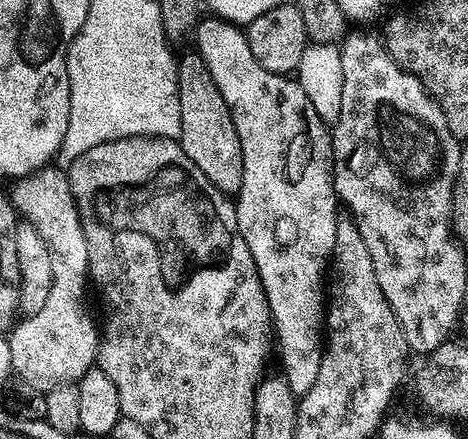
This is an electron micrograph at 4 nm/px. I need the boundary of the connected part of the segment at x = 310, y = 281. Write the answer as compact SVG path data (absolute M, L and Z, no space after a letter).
M215 16L201 17L200 23L196 26L195 42L195 49L202 56L202 60L206 60L206 68L210 68L210 76L214 76L214 84L218 84L218 92L222 92L222 100L226 100L226 104L232 107L234 128L238 128L238 140L242 144L242 188L234 198L238 228L242 232L242 240L246 240L246 248L250 248L250 252L254 256L258 276L262 280L262 288L266 292L266 300L270 304L274 338L278 343L278 358L280 354L280 362L284 365L282 376L287 380L288 387L296 395L302 396L306 392L310 392L310 387L313 386L314 380L318 376L318 364L322 353L322 331L326 326L326 271L330 266L338 217L338 211L336 211L338 199L336 190L332 187L332 139L330 130L326 123L320 119L318 112L314 112L314 104L310 104L310 96L306 96L306 92L300 87L299 81L295 77L266 72L266 68L262 68L262 64L258 64L258 60L254 60L254 56L250 52L248 35L239 25L225 22L223 18Z

